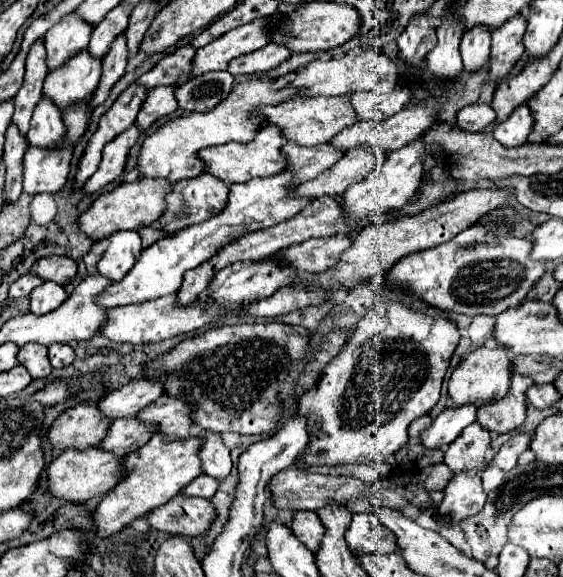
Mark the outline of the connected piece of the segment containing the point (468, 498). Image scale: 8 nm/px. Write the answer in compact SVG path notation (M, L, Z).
M458 473L450 479L444 489L444 499L440 503L440 515L452 515L452 525L462 519L476 515L486 503L486 493L482 489L482 479L478 473Z

